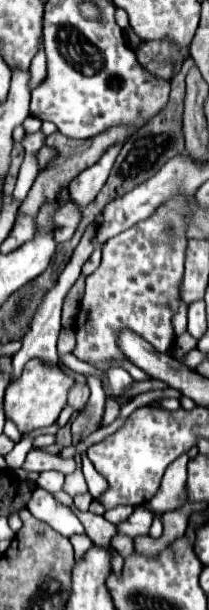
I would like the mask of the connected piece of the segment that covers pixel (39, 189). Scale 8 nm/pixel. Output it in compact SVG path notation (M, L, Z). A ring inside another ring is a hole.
M113 127L113 129L109 129L107 133L101 133L101 135L97 135L97 137L85 139L85 141L63 137L59 131L53 133L53 135L49 135L49 137L45 137L43 143L45 143L45 147L53 147L53 149L57 151L57 161L55 161L53 167L45 169L45 173L39 173L39 175L37 175L37 179L35 179L35 183L33 183L33 187L31 187L31 191L29 191L29 195L27 195L25 201L21 203L19 211L21 211L21 213L27 213L27 215L31 215L31 217L37 217L37 211L39 211L39 207L41 207L43 203L57 199L61 187L69 185L71 179L77 177L77 173L81 173L85 167L89 167L89 165L93 165L95 161L99 161L99 157L103 155L103 151L105 151L107 147L111 147L113 143L125 141L125 139L129 137L129 133L133 135L133 133L135 133L135 127Z

